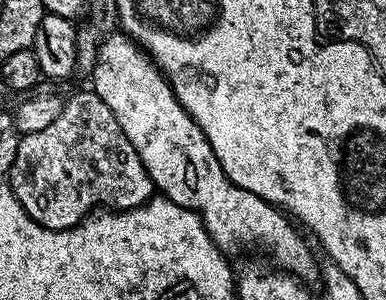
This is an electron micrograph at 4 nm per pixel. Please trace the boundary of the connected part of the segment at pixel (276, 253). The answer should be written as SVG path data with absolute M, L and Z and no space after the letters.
M112 32L99 43L99 62L90 73L90 79L91 89L104 101L106 108L114 112L114 120L118 120L118 124L122 124L122 132L126 132L126 140L134 144L134 152L138 152L146 172L152 178L153 187L174 204L193 210L202 220L213 246L228 256L233 256L232 254L238 253L239 250L265 250L272 257L273 267L294 274L308 284L312 284L315 278L317 281L316 258L312 255L311 248L288 224L289 219L271 202L259 198L256 194L244 193L241 186L234 185L224 175L222 164L218 156L214 156L214 148L210 148L202 128L198 128L186 108L182 108L182 104L174 96L172 85L164 79L162 71L127 34Z

